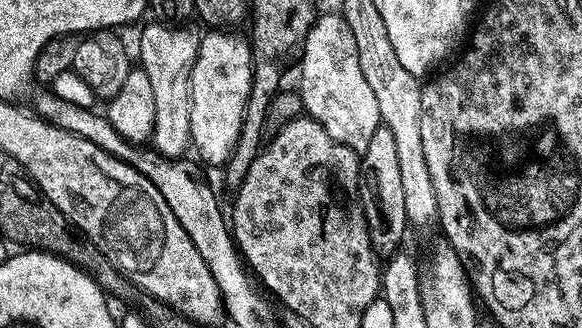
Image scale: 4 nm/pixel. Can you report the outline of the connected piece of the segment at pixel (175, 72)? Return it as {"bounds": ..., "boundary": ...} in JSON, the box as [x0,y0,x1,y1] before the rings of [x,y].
{"bounds":[138,22,203,158],"boundary":[[[154,22],[139,36],[138,63],[149,74],[149,83],[153,85],[153,102],[157,102],[157,122],[153,137],[153,148],[159,156],[164,158],[186,157],[187,148],[191,143],[191,75],[198,60],[199,48],[202,46],[203,36],[195,33],[191,26],[172,26],[167,22]]]}

